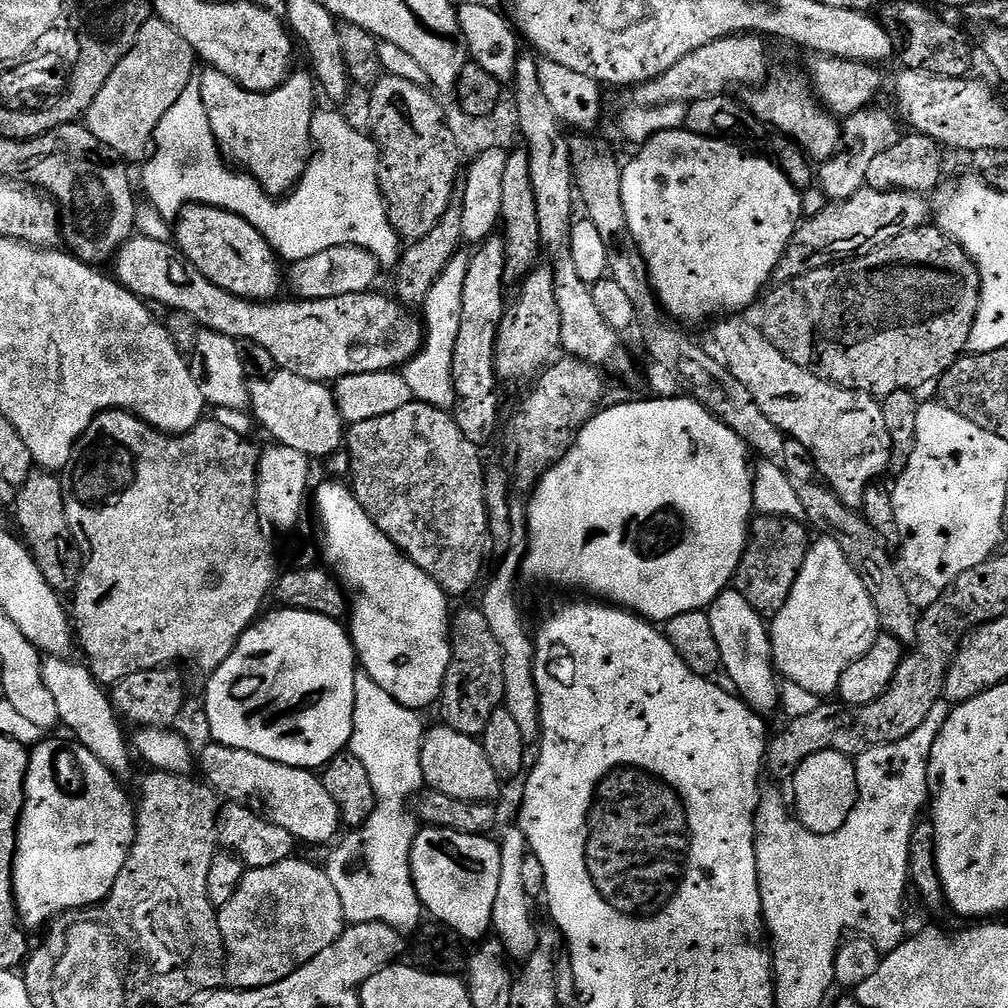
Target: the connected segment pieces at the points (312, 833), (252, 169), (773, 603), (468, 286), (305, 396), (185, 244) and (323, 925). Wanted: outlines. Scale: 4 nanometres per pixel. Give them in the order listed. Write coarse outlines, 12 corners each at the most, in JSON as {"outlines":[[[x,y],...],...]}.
{"outlines":[[[208,742],[207,783],[257,800],[297,842],[335,841],[338,806],[315,771]],[[199,73],[220,155],[269,196],[314,152],[313,73],[251,92]],[[757,515],[734,577],[759,616],[774,617],[806,562],[809,529]],[[503,235],[468,256],[450,414],[484,446],[500,420]],[[276,370],[250,412],[309,458],[341,451],[346,422],[327,383]],[[186,204],[174,243],[214,286],[272,302],[281,261],[246,218]],[[247,869],[218,910],[232,990],[265,988],[346,927],[327,871]]]}

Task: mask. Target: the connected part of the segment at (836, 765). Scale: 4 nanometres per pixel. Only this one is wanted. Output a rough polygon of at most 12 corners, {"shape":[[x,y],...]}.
{"shape":[[814,754],[790,777],[801,828],[846,826],[858,798],[856,766]]}

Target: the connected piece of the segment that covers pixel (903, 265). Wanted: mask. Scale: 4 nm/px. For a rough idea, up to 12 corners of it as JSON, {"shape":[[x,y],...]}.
{"shape":[[939,228],[776,284],[802,370],[883,398],[965,355],[980,275]]}

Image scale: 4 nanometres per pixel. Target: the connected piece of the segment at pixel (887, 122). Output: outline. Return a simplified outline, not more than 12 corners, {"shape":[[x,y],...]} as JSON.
{"shape":[[869,106],[847,117],[840,149],[818,168],[829,201],[868,183],[870,162],[899,142],[899,119]]}

